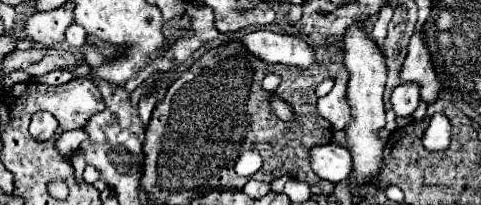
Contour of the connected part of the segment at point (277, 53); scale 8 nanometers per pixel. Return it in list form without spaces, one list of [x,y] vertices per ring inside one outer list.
[[[267,29],[251,31],[241,37],[241,43],[267,63],[283,63],[295,67],[311,67],[315,63],[315,49],[297,35],[273,33]]]

